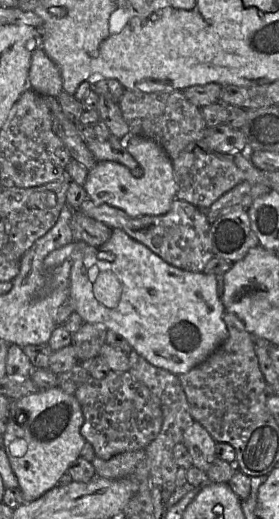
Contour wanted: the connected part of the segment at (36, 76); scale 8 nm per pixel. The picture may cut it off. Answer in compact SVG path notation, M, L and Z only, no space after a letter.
M42 48L32 53L28 81L40 95L57 97L63 91L60 69Z

